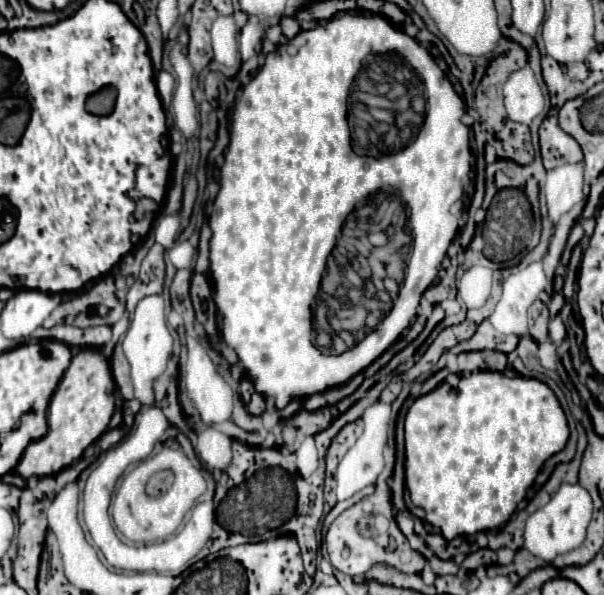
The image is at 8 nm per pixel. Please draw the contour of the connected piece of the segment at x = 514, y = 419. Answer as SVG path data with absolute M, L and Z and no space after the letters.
M480 370L480 372L472 372L470 376L464 376L460 378L458 386L452 388L450 384L440 384L436 386L432 392L416 398L416 402L410 406L408 414L406 414L406 422L404 422L404 428L406 428L406 488L410 490L410 498L416 506L424 508L426 510L426 522L430 526L436 526L442 536L446 540L454 540L456 536L472 536L480 530L490 530L490 528L498 528L502 526L504 522L508 522L508 518L512 516L512 512L516 510L516 506L524 500L526 496L526 488L532 486L538 470L542 468L542 464L554 456L556 452L560 452L564 446L566 446L566 440L570 436L570 430L568 430L568 420L566 420L566 414L558 402L558 398L554 396L552 388L536 378L526 378L526 376L514 376L514 378L508 378L506 374L502 372L488 372L488 370Z

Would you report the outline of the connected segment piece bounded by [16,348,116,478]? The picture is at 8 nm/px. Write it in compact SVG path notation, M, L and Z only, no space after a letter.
M82 348L74 354L64 378L60 380L50 406L48 406L48 434L40 440L34 440L22 460L16 466L16 474L22 478L30 476L52 476L62 468L70 466L74 460L82 456L82 452L100 438L100 434L108 428L108 422L114 414L114 378L108 364L108 358L98 348Z

